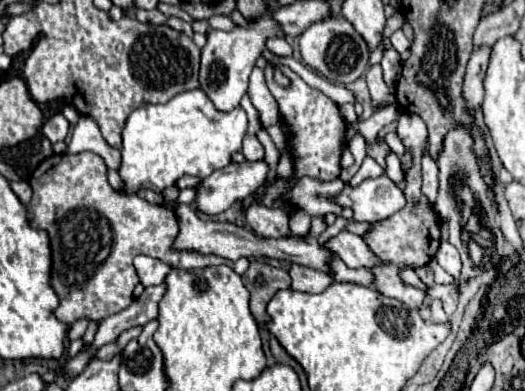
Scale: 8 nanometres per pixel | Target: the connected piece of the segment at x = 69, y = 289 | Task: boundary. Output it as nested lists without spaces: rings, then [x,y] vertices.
[[[62,153],[62,155],[52,155],[52,157],[48,157],[48,159],[44,159],[40,165],[38,165],[38,169],[34,171],[34,175],[32,175],[32,179],[30,179],[30,185],[32,185],[32,191],[34,191],[34,195],[32,195],[32,207],[30,207],[30,203],[28,203],[28,213],[32,215],[32,225],[34,227],[38,227],[38,229],[46,229],[48,231],[48,235],[50,235],[50,243],[52,243],[52,287],[54,287],[54,291],[58,293],[58,297],[60,297],[60,305],[58,305],[58,309],[56,309],[56,317],[60,319],[60,321],[64,321],[64,323],[74,323],[74,321],[78,321],[80,317],[90,317],[92,321],[102,321],[102,319],[106,319],[108,315],[114,315],[114,313],[118,313],[118,311],[122,311],[122,309],[126,309],[130,303],[132,303],[132,289],[136,287],[136,283],[138,283],[138,275],[136,275],[136,271],[134,271],[134,257],[136,255],[148,255],[148,257],[156,257],[156,259],[162,259],[164,263],[168,263],[170,267],[176,267],[176,269],[204,269],[204,267],[210,267],[210,265],[228,265],[228,267],[232,267],[238,275],[244,275],[244,271],[248,269],[248,259],[246,257],[242,257],[242,259],[236,259],[234,263],[230,261],[230,259],[222,259],[220,255],[202,255],[202,253],[196,253],[196,251],[176,251],[172,245],[174,245],[174,239],[176,239],[176,235],[178,235],[178,219],[176,219],[176,213],[170,209],[170,207],[166,207],[166,205],[154,205],[154,203],[148,203],[146,199],[140,199],[140,197],[136,197],[136,195],[122,195],[122,193],[118,193],[118,191],[114,191],[112,187],[110,187],[110,183],[108,183],[108,167],[104,165],[104,159],[100,157],[100,155],[96,155],[96,153],[76,153],[76,155],[66,155],[66,153]]]

